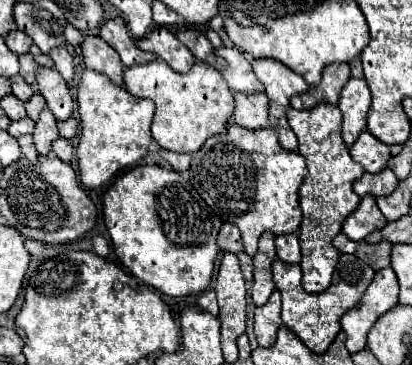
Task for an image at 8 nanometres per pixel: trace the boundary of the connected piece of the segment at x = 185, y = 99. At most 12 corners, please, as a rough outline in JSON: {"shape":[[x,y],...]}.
{"shape":[[195,62],[131,66],[125,88],[155,102],[151,132],[171,152],[223,134],[233,94]]}

